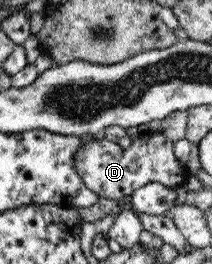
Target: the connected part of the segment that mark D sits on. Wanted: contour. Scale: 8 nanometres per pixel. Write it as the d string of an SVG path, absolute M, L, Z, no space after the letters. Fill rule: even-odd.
M151 130L133 140L127 149L122 149L106 138L87 143L77 152L77 172L92 192L118 202L125 202L136 189L150 182L178 188L190 179L187 169L177 162L174 143L161 131Z

